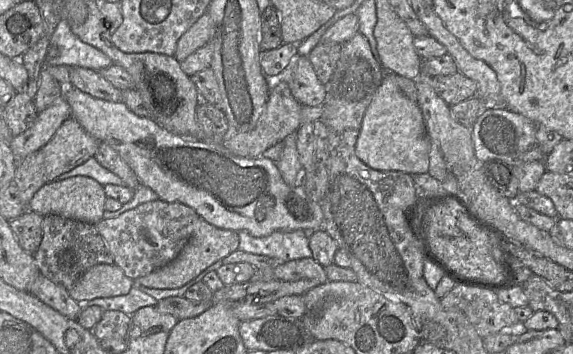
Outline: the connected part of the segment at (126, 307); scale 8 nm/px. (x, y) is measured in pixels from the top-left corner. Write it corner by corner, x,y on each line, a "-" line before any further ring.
133,286
126,295
97,298
79,303
81,308
98,306
101,307
104,311
116,310
131,316
138,309
146,306
155,306
157,302
158,301
156,299
150,295
147,295
146,293
141,292
138,288

